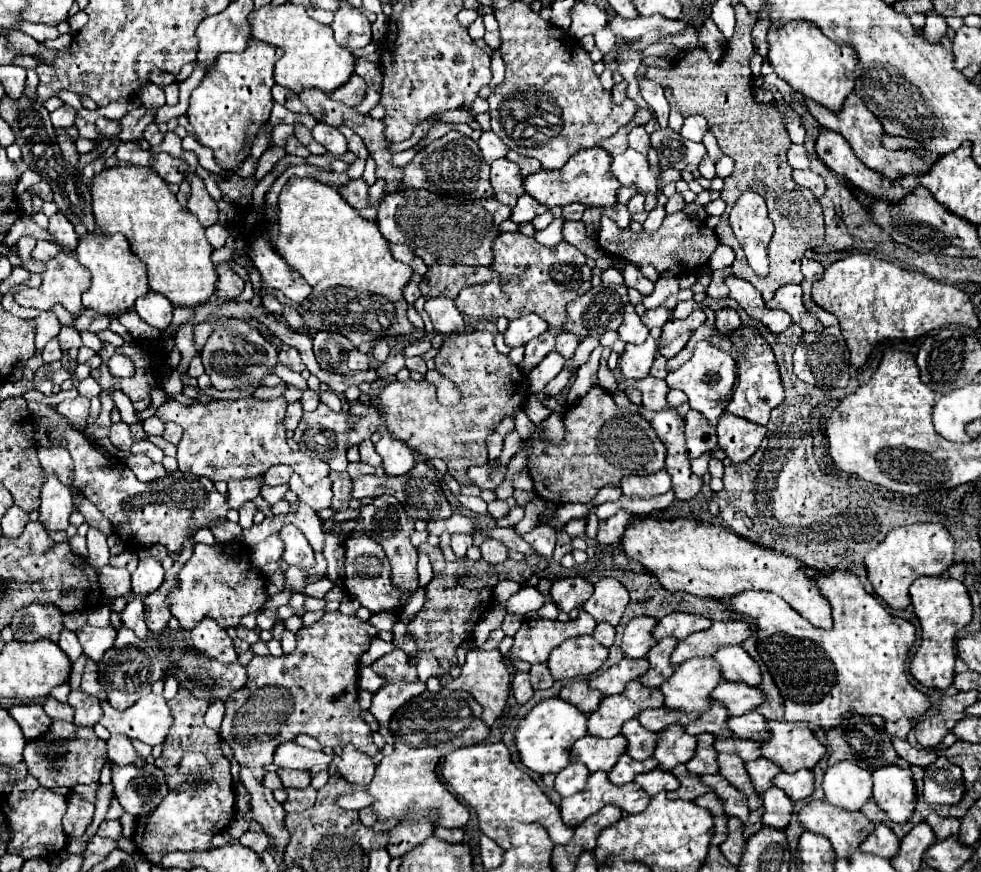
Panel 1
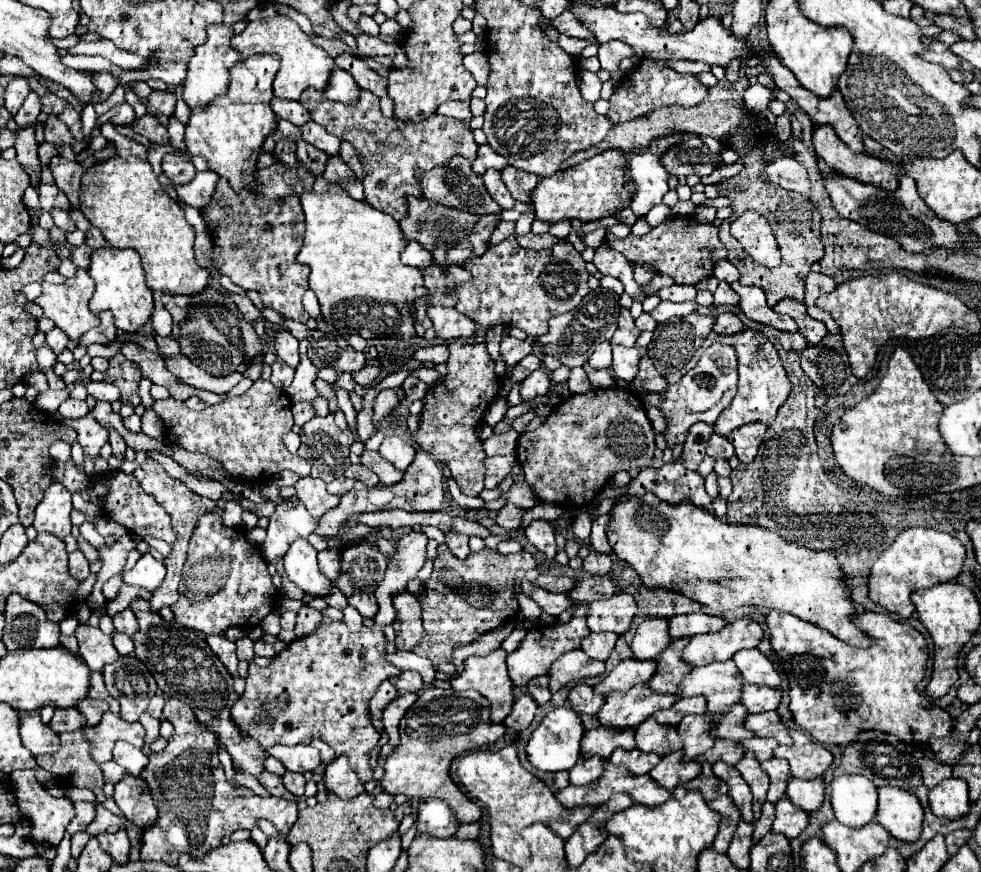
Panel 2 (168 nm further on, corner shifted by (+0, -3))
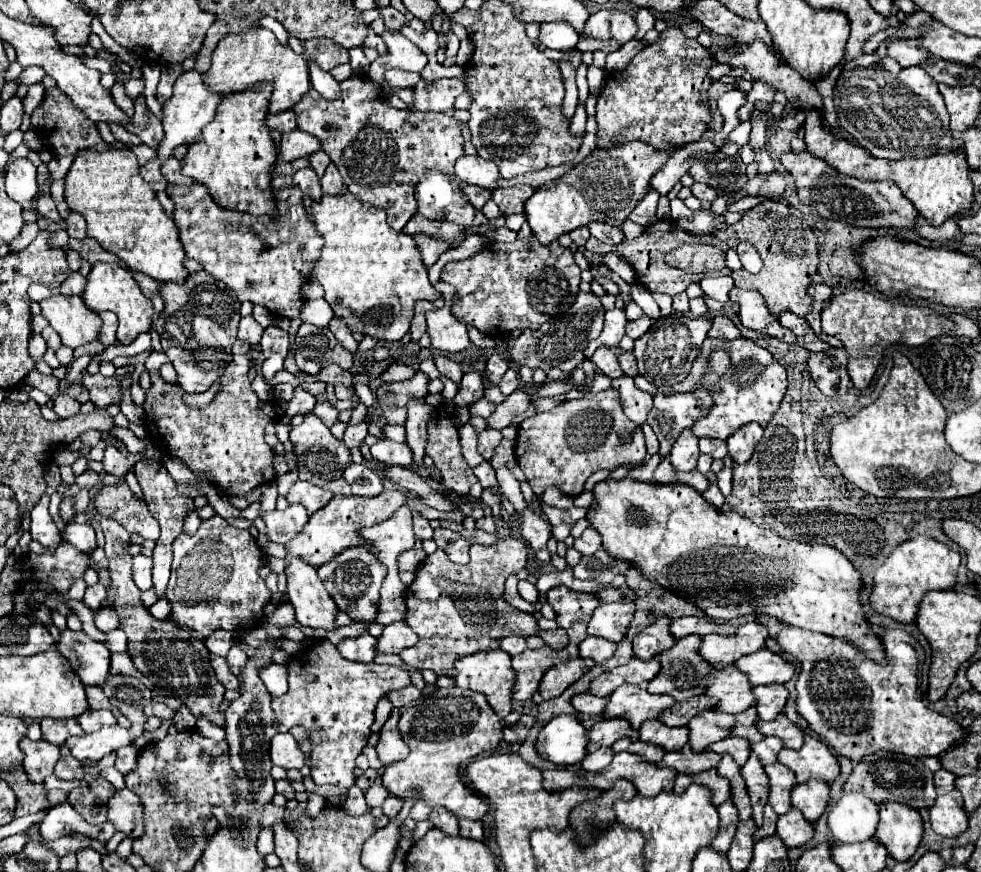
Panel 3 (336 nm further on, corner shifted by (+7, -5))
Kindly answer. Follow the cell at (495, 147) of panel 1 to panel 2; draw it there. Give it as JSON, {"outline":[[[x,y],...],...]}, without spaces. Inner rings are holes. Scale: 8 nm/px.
{"outline":[[[482,144],[478,150],[478,156],[472,164],[472,170],[476,174],[484,174],[488,168],[496,168],[496,170],[504,170],[508,166],[508,160],[504,156],[500,156],[498,152],[492,152],[492,148],[488,144]]]}

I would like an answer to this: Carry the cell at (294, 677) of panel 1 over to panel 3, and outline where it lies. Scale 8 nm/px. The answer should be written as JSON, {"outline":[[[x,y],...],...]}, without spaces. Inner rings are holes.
{"outline":[[[321,640],[301,656],[289,658],[289,692],[281,698],[273,698],[277,730],[289,730],[295,724],[309,730],[315,742],[310,756],[313,782],[351,788],[355,784],[355,758],[367,746],[377,702],[387,692],[401,690],[409,684],[409,672],[389,664],[349,662],[329,640]]]}

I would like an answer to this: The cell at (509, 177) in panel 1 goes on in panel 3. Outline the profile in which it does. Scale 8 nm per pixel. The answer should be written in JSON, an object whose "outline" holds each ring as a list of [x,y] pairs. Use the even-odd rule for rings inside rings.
{"outline":[[[463,186],[463,196],[471,206],[481,210],[485,202],[491,198],[491,190],[481,190],[479,186]]]}

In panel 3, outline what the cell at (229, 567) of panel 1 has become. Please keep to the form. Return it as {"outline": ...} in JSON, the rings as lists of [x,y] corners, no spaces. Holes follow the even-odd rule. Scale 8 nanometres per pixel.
{"outline":[[[215,514],[201,522],[195,536],[179,534],[173,542],[173,554],[171,580],[165,590],[173,606],[169,616],[173,622],[189,626],[201,636],[209,636],[221,628],[239,638],[243,632],[263,624],[263,606],[271,592],[267,594],[265,580],[259,576],[265,556],[249,530],[239,530]]]}

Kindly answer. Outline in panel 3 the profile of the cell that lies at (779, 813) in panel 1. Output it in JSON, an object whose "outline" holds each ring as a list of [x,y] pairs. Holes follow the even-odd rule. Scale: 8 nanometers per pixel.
{"outline":[[[793,808],[789,814],[779,816],[777,836],[785,842],[787,848],[797,848],[813,838],[813,824],[807,822],[803,814]]]}

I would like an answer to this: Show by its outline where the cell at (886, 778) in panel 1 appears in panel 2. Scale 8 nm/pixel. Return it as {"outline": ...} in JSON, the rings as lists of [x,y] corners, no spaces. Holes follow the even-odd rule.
{"outline":[[[896,786],[878,788],[876,822],[894,838],[904,842],[918,840],[922,832],[922,816],[922,806],[912,792]]]}

